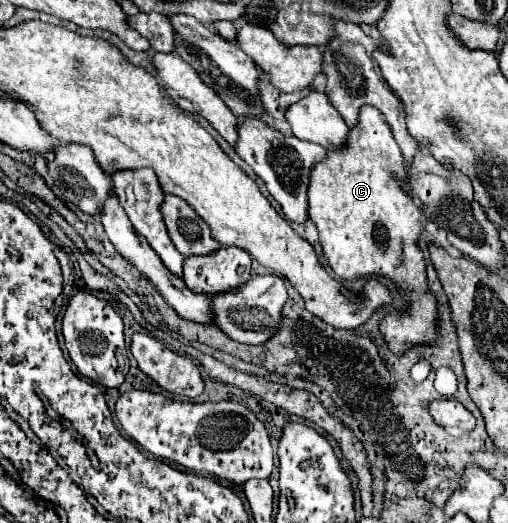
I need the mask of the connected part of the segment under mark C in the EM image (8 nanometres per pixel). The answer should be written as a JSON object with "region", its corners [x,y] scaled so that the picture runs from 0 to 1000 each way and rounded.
{"region":[[[713,205],[705,239],[685,250],[685,270],[673,281],[642,289],[634,312],[614,315],[606,415],[626,438],[638,495],[665,530],[697,533],[732,522],[772,530],[795,491],[799,507],[835,507],[835,488],[819,472],[819,457],[846,419],[787,358],[783,342],[795,338],[791,289],[740,205]]]}

